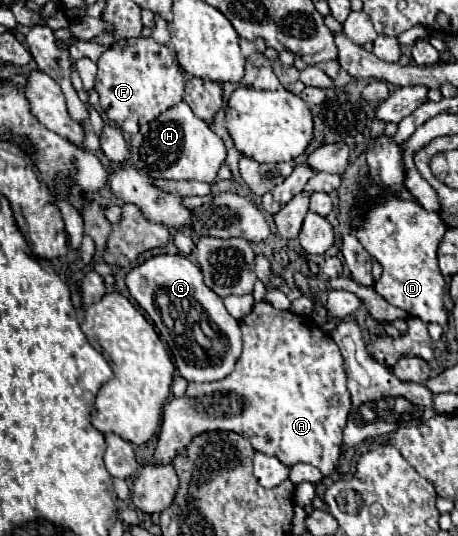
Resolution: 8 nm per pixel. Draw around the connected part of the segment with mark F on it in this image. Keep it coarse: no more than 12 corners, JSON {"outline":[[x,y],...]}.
{"outline":[[152,38],[98,60],[100,108],[120,130],[182,102],[176,52]]}

